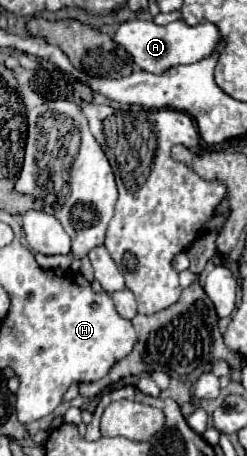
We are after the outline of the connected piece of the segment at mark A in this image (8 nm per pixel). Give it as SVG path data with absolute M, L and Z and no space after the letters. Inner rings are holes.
M127 21L121 23L115 33L115 43L119 43L135 61L137 67L149 73L163 73L165 69L181 63L197 63L209 57L219 43L219 31L213 23L199 23L197 27L189 27L183 21L173 21L165 27L155 25L153 21Z

